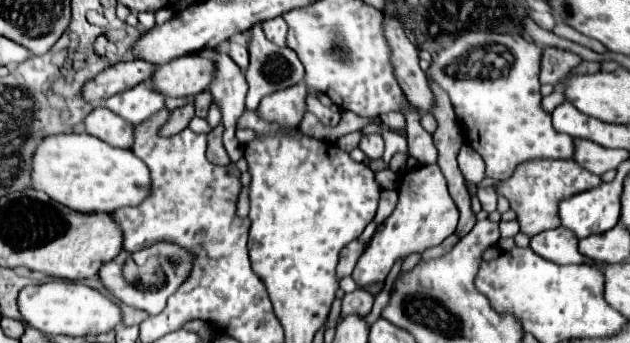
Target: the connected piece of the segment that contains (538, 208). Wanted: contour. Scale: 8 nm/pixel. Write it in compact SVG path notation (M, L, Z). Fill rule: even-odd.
M532 159L526 163L520 163L514 171L514 175L502 183L496 183L496 193L500 197L506 197L510 207L516 211L516 219L520 223L522 233L528 237L534 237L536 233L542 233L546 229L560 227L558 219L558 203L560 199L566 199L574 193L582 193L586 189L594 189L602 183L602 179L584 167L580 167L574 159L562 161L562 159Z

